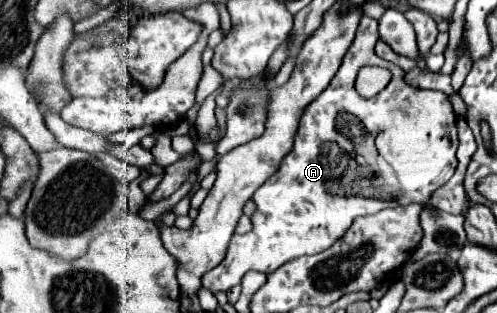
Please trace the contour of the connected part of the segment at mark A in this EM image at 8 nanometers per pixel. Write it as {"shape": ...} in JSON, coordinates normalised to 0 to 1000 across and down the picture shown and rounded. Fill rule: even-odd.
{"shape":[[[728,54],[724,86],[716,99],[716,118],[688,188],[688,208],[664,272],[620,335],[604,380],[604,406],[596,425],[596,450],[588,470],[588,489],[579,489],[563,527],[563,540],[539,565],[539,578],[515,604],[507,623],[515,649],[515,681],[507,687],[507,719],[511,732],[495,751],[471,751],[455,827],[419,866],[406,885],[406,904],[414,923],[427,936],[439,930],[459,930],[471,911],[483,911],[491,872],[499,866],[527,866],[527,872],[547,872],[563,847],[571,847],[584,827],[608,821],[608,815],[636,815],[668,789],[676,764],[692,751],[692,738],[708,719],[708,706],[720,687],[748,687],[761,681],[777,661],[797,661],[797,655],[821,655],[821,649],[857,649],[865,623],[889,597],[918,540],[918,476],[922,476],[922,419],[918,419],[918,361],[909,348],[909,329],[897,297],[889,291],[861,291],[861,284],[837,284],[813,259],[813,227],[801,220],[793,201],[769,195],[753,169],[753,144],[761,131],[761,67],[748,67],[744,54]],[[732,208],[761,208],[777,214],[789,233],[789,259],[769,284],[769,297],[736,316],[724,310],[712,284],[716,240],[724,214]],[[700,380],[716,380],[740,431],[753,438],[753,476],[761,502],[769,502],[793,546],[797,559],[797,610],[777,610],[777,585],[765,565],[761,521],[724,521],[732,514],[736,495],[724,502],[724,463],[712,457],[712,444],[700,438]]]}

